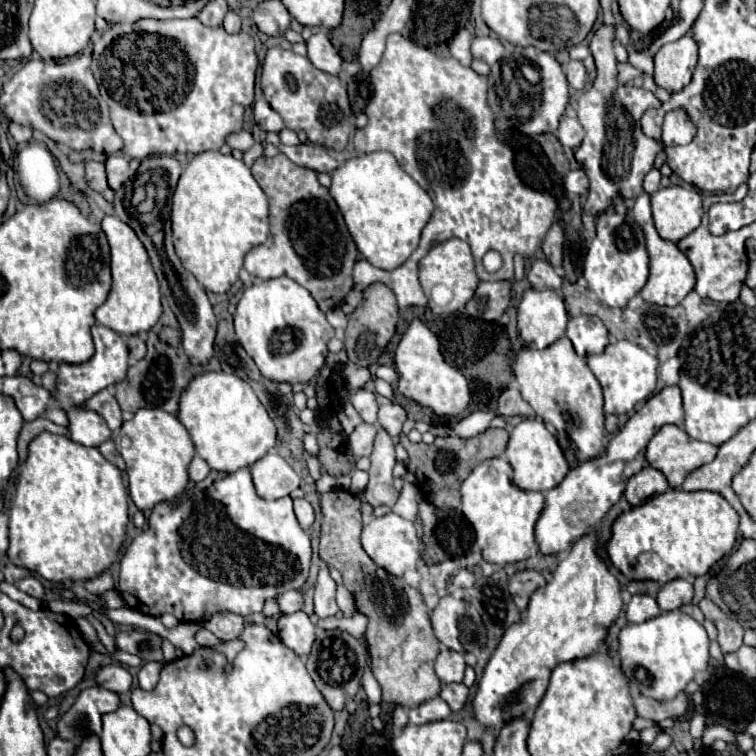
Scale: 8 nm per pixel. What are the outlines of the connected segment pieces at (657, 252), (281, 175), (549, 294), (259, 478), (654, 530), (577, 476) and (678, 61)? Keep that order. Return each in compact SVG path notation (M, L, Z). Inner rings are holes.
M642 193L636 203L634 203L634 217L636 221L642 225L644 233L646 233L646 247L648 247L648 255L650 255L650 277L648 283L644 285L644 289L640 291L642 299L654 305L662 305L662 307L676 307L680 305L680 301L694 289L696 283L696 275L694 269L690 265L690 261L686 259L686 255L672 243L672 241L664 241L652 221L652 211L650 211L650 195Z
M282 153L272 159L256 159L252 175L270 201L270 235L264 245L246 253L246 271L260 279L286 275L306 287L322 311L338 307L354 287L352 267L358 249L330 191L318 183L316 171L294 165Z
M528 287L518 305L518 331L526 345L544 349L564 335L568 313L556 289Z
M270 451L264 459L256 461L250 467L250 473L256 485L256 493L268 501L286 497L300 485L298 473L274 451Z
M668 489L618 515L612 523L606 555L626 579L652 579L664 585L678 577L706 575L716 561L732 551L736 535L738 513L720 493Z
M676 385L664 387L660 393L652 395L644 403L644 407L638 409L614 437L610 437L610 441L606 443L604 455L592 457L580 463L578 467L570 469L558 487L546 491L546 507L536 523L536 541L544 555L554 555L554 553L570 549L574 539L580 539L582 535L586 535L606 515L606 511L614 503L618 503L618 499L622 497L626 489L626 481L634 473L638 473L646 463L648 441L666 423L684 427L682 397Z
M690 35L666 43L654 55L654 81L670 93L680 91L692 79L698 63L698 45Z

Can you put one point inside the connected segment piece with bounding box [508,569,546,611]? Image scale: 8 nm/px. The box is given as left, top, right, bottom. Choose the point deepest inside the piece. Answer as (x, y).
(522, 584)

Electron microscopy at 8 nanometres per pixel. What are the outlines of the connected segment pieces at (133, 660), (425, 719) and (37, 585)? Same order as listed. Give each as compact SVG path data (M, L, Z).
M117 649L110 655L112 658L118 660L120 663L136 667L142 665L142 660L137 655L132 655Z
M434 697L434 699L428 699L422 705L410 709L410 721L416 725L422 725L422 723L430 723L430 721L448 719L450 713L452 711L450 711L448 703L440 697Z
M34 575L24 577L24 579L16 581L14 585L16 585L20 591L24 591L24 593L28 593L28 595L32 595L32 597L38 597L38 599L44 597L44 587L42 587L42 583L40 583Z

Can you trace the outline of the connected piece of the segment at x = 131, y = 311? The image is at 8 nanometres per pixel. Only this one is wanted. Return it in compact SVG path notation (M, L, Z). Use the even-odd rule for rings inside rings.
M108 215L102 219L102 229L110 243L112 253L112 289L102 307L96 309L96 321L120 335L138 335L150 331L162 315L160 287L156 273L150 265L148 253L136 233L120 219Z

